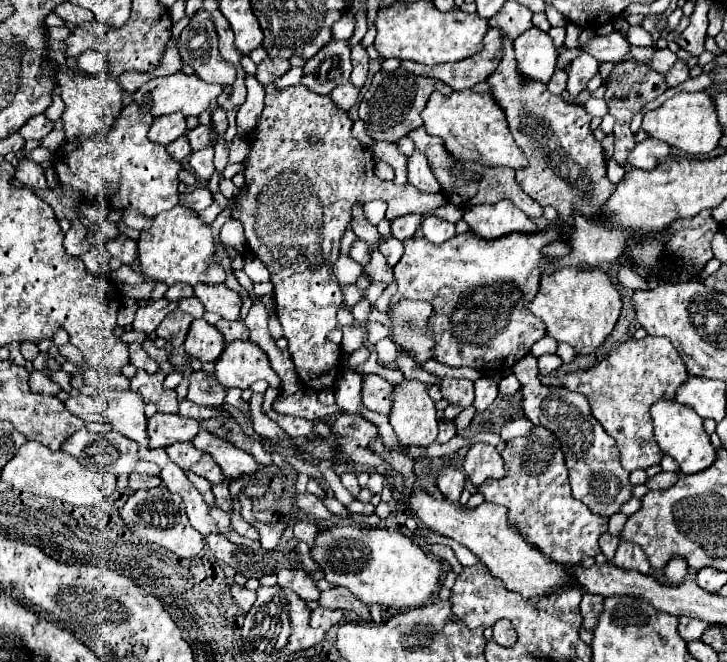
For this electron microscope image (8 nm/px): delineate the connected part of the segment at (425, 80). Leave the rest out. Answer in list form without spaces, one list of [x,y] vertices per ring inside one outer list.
[[[396,69],[392,73],[378,71],[372,77],[372,83],[360,101],[358,113],[360,113],[360,119],[364,121],[370,137],[374,137],[376,141],[392,143],[392,141],[398,141],[400,137],[404,137],[408,131],[422,125],[420,113],[426,107],[430,93],[434,93],[434,91],[440,91],[442,95],[450,95],[454,89],[450,89],[450,85],[444,85],[442,81],[436,81],[432,77],[420,77],[420,75],[408,73],[404,69]]]

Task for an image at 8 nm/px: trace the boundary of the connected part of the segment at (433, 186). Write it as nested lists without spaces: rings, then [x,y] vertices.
[[[418,151],[408,159],[408,181],[418,191],[424,191],[424,193],[438,193],[440,191],[440,183],[432,175],[426,157]]]

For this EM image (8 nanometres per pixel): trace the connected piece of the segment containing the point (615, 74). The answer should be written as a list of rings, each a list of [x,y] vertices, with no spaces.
[[[628,59],[628,61],[622,61],[622,63],[616,63],[610,77],[608,77],[608,83],[606,83],[606,103],[608,103],[608,113],[616,117],[616,123],[614,123],[614,161],[620,163],[620,165],[628,165],[626,159],[628,159],[628,153],[634,149],[636,141],[634,141],[634,133],[630,131],[630,121],[632,117],[642,109],[642,105],[646,105],[648,101],[652,101],[654,97],[662,95],[664,91],[668,89],[666,85],[666,77],[662,73],[656,73],[654,69],[648,69],[644,63],[636,61],[636,59]]]

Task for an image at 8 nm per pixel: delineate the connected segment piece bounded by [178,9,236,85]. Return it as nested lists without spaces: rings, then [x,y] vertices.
[[[204,9],[188,17],[188,25],[178,37],[182,63],[190,65],[198,77],[208,83],[232,85],[236,69],[220,57],[218,33],[212,25],[212,15]]]

